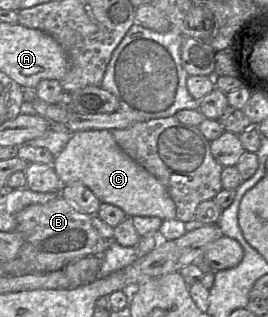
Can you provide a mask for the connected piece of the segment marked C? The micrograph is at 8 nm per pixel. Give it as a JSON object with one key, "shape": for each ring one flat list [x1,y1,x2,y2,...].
{"shape":[[111,130,73,133,63,150,55,156,52,166,61,181,61,187,72,182,81,182,102,203,119,207,127,217,152,216,162,221,176,218,176,206,167,189,121,149]]}

